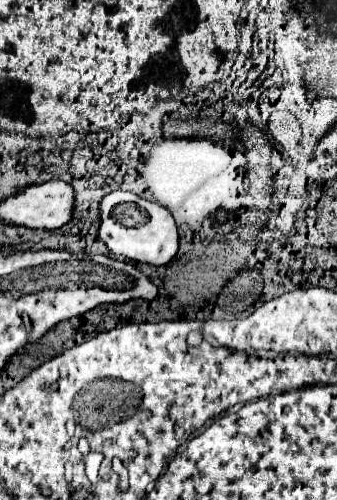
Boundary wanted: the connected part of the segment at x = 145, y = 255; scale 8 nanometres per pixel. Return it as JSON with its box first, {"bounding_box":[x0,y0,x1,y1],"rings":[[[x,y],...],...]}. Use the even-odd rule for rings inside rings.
{"bounding_box":[99,191,177,265],"rings":[[[111,191],[99,201],[99,239],[113,255],[121,255],[135,263],[167,265],[177,253],[177,227],[173,215],[151,201],[137,197],[131,191]],[[147,217],[147,219],[145,219]]]}

